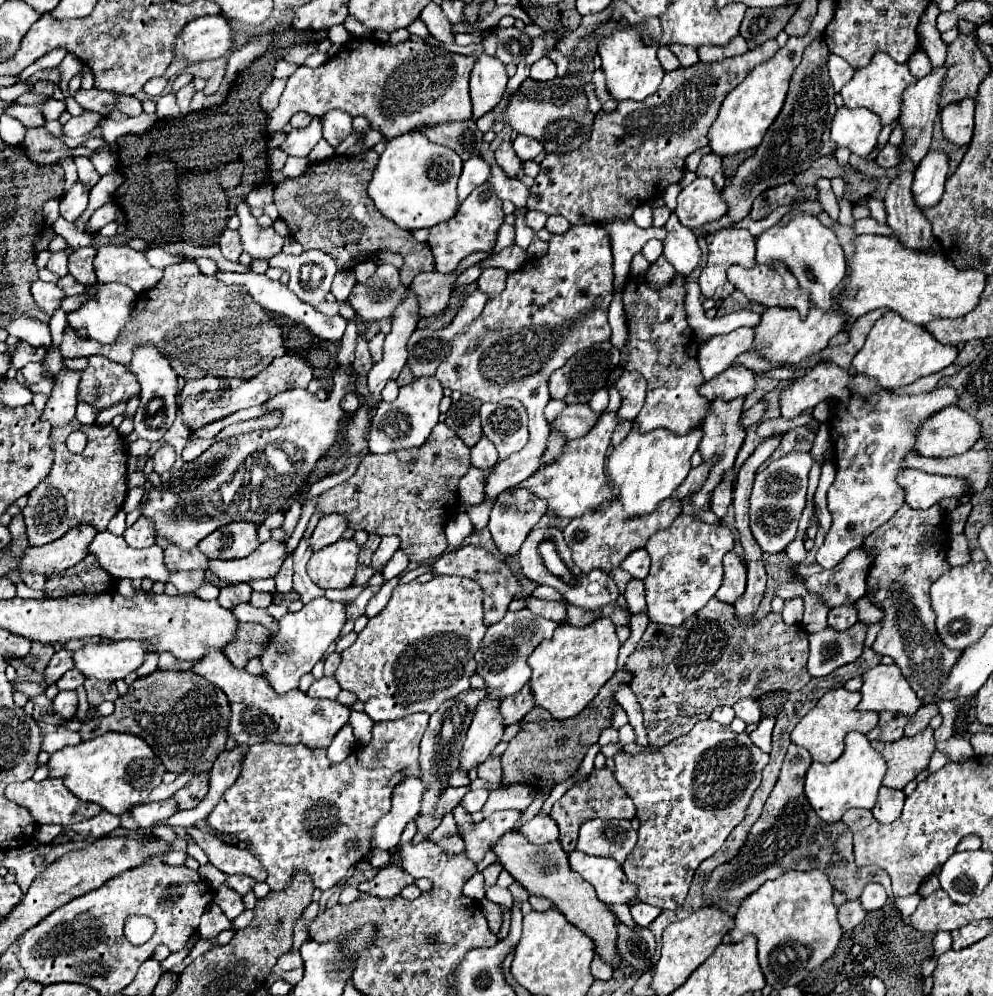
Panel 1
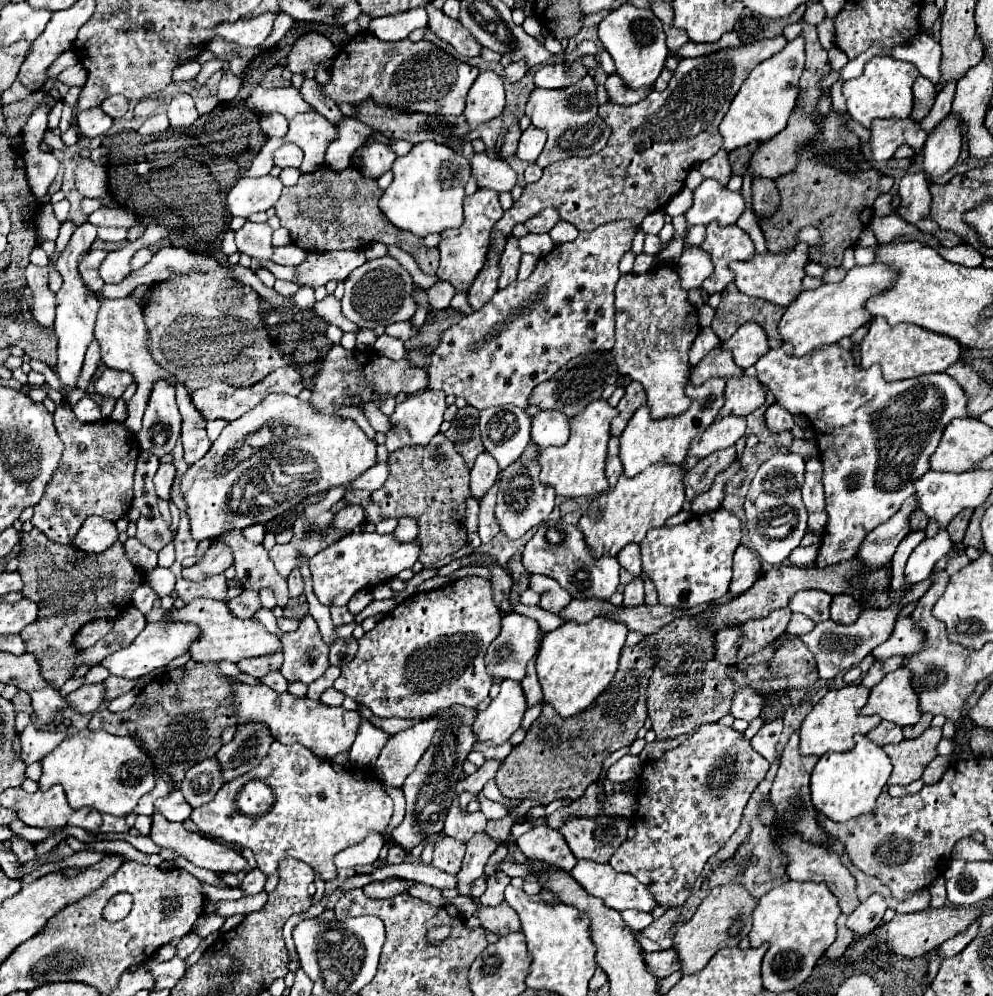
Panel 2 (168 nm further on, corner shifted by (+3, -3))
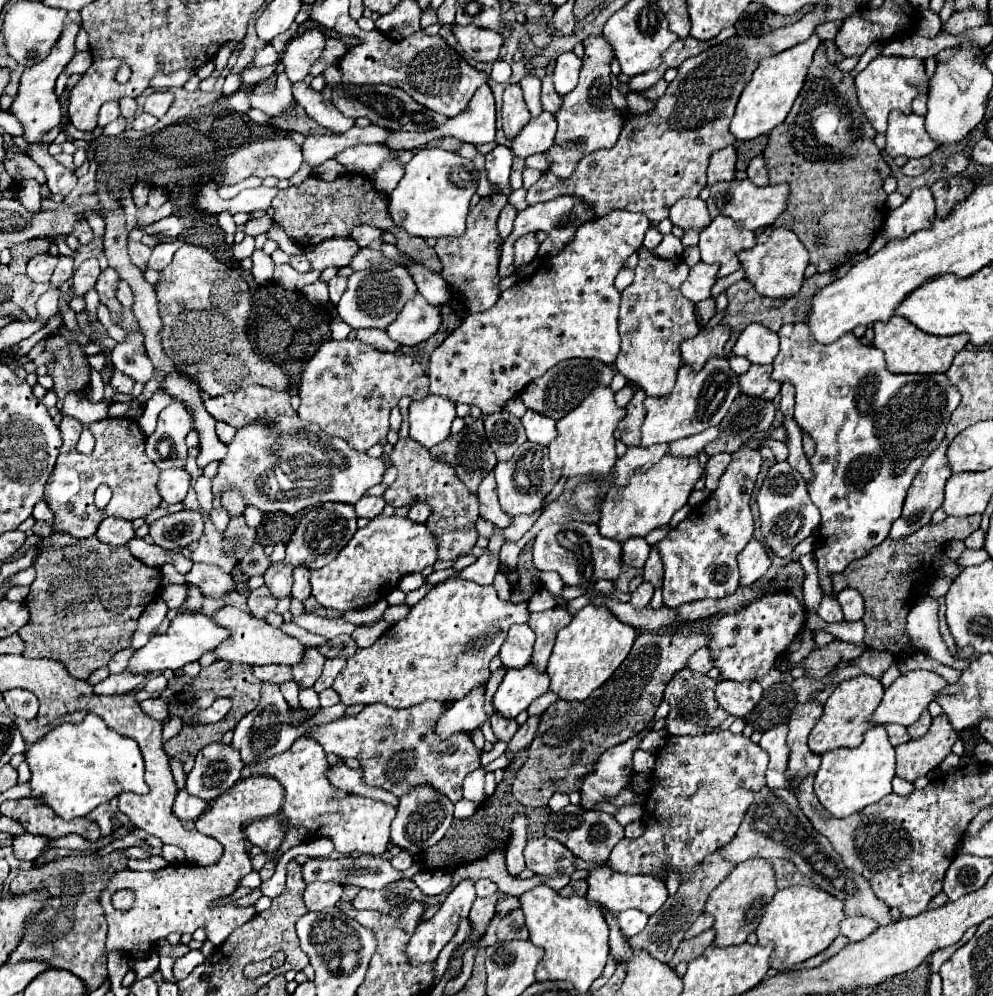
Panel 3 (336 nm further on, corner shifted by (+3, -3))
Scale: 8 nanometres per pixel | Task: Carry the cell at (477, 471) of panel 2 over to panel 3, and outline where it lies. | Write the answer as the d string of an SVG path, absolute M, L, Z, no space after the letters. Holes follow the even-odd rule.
M488 473L484 481L480 483L478 489L478 499L480 499L480 517L496 527L510 527L512 517L506 515L498 503L498 493L496 493L496 479L494 473Z

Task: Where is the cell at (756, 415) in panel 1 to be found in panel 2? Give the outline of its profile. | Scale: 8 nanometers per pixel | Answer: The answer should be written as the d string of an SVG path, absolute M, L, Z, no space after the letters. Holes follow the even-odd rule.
M724 417L716 423L712 423L702 435L694 439L690 445L688 455L706 457L714 451L732 447L742 435L746 433L746 419L744 417Z

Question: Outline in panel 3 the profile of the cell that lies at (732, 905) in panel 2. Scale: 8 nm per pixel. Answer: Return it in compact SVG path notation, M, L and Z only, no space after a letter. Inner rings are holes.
M752 857L732 869L732 873L710 893L710 899L706 901L706 913L716 917L714 929L716 929L716 939L714 943L718 947L726 945L740 945L746 941L746 937L756 931L766 905L770 899L776 895L776 877L774 877L774 867L768 859L762 857Z

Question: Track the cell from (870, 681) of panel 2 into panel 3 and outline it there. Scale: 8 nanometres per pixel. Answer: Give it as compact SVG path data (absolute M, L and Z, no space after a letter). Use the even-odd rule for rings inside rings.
M868 649L868 651L864 651L858 659L854 659L852 665L858 665L866 675L872 675L872 677L880 679L882 673L884 673L894 661L896 661L896 659L894 659L892 653Z

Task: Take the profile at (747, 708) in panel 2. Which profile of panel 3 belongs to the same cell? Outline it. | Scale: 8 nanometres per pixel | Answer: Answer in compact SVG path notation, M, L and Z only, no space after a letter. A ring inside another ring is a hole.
M718 681L714 687L714 697L718 705L734 717L746 717L762 697L760 683L734 683Z

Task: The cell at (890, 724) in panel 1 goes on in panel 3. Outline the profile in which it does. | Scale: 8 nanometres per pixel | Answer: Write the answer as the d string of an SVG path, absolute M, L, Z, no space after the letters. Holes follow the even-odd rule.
M886 725L886 731L888 731L890 743L892 743L894 747L898 747L898 745L910 741L910 735L908 735L906 727L902 727L902 725Z

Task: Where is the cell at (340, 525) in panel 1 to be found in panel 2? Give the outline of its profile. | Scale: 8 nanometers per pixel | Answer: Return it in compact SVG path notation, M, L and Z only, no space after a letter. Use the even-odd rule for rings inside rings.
M350 505L350 507L340 509L340 511L334 515L330 527L334 527L334 531L352 533L352 529L354 529L356 525L362 525L362 521L364 521L364 511L362 511L362 507Z

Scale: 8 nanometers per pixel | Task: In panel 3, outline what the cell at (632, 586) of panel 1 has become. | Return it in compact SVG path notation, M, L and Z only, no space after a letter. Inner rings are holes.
M644 581L634 593L630 593L630 603L632 603L634 607L642 609L642 607L646 607L646 605L650 603L652 595L654 595L654 587L652 587L648 581Z

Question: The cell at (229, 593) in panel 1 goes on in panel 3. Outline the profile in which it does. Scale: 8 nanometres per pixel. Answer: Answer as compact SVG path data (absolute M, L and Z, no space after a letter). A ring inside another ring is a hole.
M258 587L248 597L250 613L260 619L264 619L268 613L272 613L276 609L276 603L278 603L278 599L274 599L274 595L270 595L268 587Z

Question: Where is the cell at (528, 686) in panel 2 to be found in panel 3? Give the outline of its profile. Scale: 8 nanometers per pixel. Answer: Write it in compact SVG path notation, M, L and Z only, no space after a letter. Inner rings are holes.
M568 605L564 607L554 607L542 613L532 613L528 625L532 627L532 631L536 633L536 645L534 645L534 655L532 655L532 663L544 671L548 657L552 653L554 641L556 641L556 633L566 627L572 621L572 613L568 611Z

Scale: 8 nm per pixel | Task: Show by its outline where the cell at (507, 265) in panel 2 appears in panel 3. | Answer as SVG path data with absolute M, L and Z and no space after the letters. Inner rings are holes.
M526 233L526 235L518 237L518 241L514 243L514 251L516 251L516 259L514 259L516 269L522 265L528 265L538 255L536 233Z

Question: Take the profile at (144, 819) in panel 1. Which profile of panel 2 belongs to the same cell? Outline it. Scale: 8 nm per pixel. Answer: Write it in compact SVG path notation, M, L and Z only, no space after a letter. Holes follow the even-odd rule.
M174 789L170 795L156 799L154 803L154 811L162 813L168 821L184 821L190 817L192 807L186 803L186 799L182 797L182 793L178 789Z

